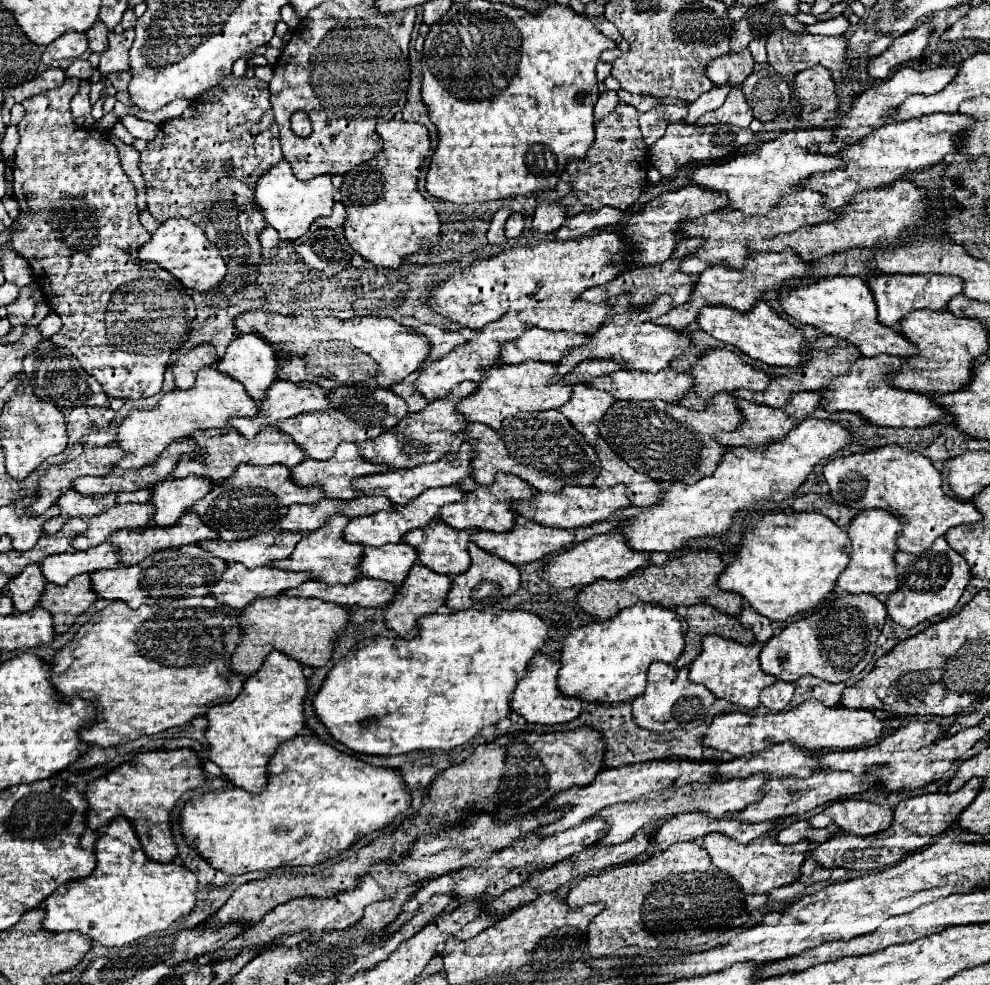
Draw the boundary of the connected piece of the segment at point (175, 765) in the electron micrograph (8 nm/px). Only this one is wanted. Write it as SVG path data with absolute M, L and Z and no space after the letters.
M192 749L140 753L132 761L116 767L106 777L100 777L88 785L88 827L98 831L114 817L124 815L132 821L144 853L154 861L170 863L178 857L170 813L186 791L200 787L204 781L206 773L202 769L202 759Z

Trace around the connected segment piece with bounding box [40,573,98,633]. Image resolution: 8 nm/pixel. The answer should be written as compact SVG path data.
M76 575L66 585L48 583L40 601L40 607L52 613L56 633L68 633L76 619L96 603L96 591L92 589L90 575Z

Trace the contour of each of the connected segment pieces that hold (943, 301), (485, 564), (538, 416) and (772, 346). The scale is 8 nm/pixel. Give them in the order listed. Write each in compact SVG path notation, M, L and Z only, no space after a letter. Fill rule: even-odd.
M880 275L872 279L870 289L878 305L878 317L884 325L896 329L900 321L916 309L946 309L948 301L964 291L964 281L960 277L948 275Z
M470 543L468 545L468 553L472 557L472 565L466 573L460 573L452 579L452 587L450 587L450 593L448 593L448 599L446 599L446 605L452 607L452 609L478 609L478 611L484 611L488 607L494 607L498 601L510 597L512 593L518 591L520 587L520 571L518 567L514 567L512 563L500 559L500 557L494 557L492 553L486 553L482 551L476 543Z
M556 409L508 417L498 431L492 427L484 427L476 435L476 439L478 447L476 463L472 463L472 479L484 487L490 487L500 471L518 475L540 493L562 493L564 485L592 487L594 479L600 473L596 449Z
M766 301L756 303L752 311L738 313L730 307L704 307L698 315L698 325L702 331L710 333L714 339L730 343L738 347L742 353L752 359L760 359L762 363L776 367L800 367L804 363L804 333L800 327L788 323L782 315L778 315Z

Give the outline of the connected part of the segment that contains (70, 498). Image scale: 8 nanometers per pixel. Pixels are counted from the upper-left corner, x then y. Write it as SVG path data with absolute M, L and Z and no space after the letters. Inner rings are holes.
M66 491L66 495L60 497L60 517L50 519L50 523L44 525L44 533L56 533L64 527L64 523L72 517L96 517L104 513L110 507L116 507L116 495L84 495L78 491Z

